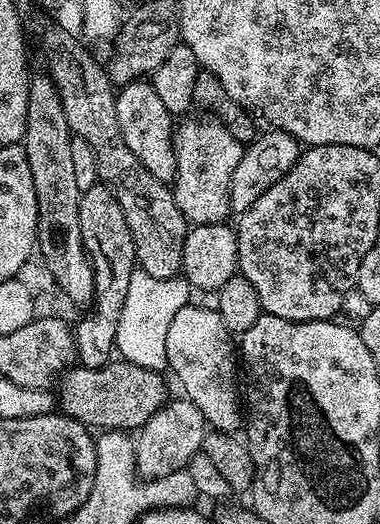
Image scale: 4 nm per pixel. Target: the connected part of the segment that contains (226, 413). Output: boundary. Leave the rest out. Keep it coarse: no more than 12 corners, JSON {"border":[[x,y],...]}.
{"border":[[180,307],[166,363],[207,426],[240,425],[240,369],[217,308]]}

